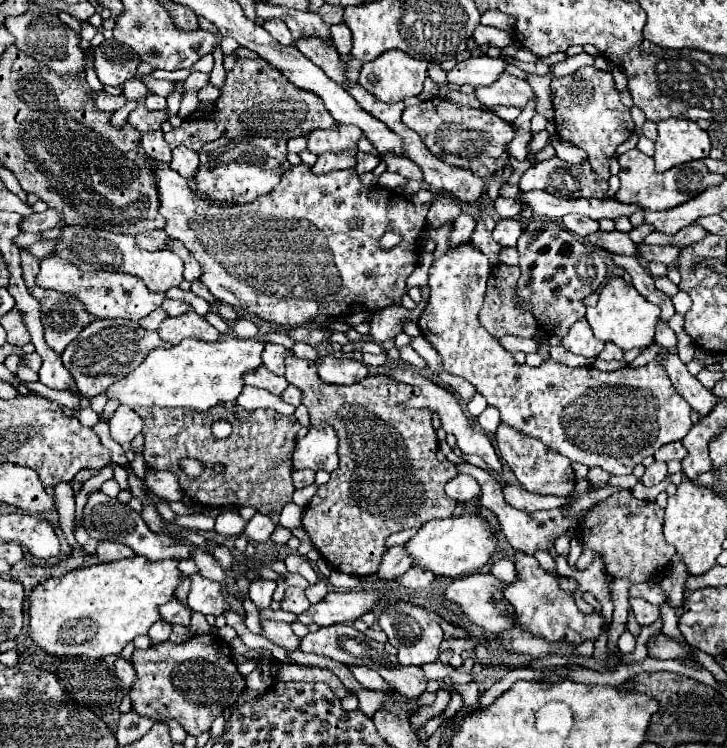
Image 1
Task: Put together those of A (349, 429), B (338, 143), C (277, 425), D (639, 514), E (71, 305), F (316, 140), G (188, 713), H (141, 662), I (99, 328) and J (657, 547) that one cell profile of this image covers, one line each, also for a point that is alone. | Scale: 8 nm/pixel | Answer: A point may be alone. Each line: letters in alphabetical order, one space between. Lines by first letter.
A
B F
C
D J
E
G H
I

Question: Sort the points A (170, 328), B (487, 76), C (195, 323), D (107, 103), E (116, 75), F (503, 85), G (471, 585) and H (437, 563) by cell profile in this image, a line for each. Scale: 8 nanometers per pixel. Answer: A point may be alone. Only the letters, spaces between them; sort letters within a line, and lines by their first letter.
A C
B
D
E
F
G
H

